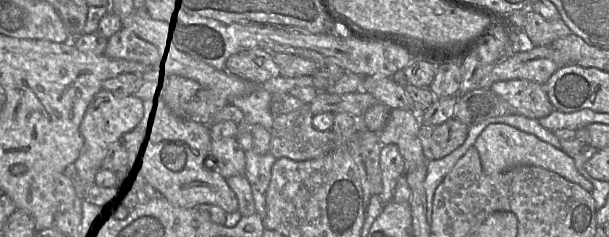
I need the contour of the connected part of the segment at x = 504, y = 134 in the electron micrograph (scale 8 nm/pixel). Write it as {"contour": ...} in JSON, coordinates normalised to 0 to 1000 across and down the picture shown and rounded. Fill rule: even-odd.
{"contour":[[[813,519],[801,527],[785,574],[777,616],[787,646],[790,696],[798,738],[829,726],[856,696],[872,696],[908,722],[952,781],[967,814],[974,802],[974,776],[952,730],[943,671],[923,629],[913,624],[882,574],[859,557],[834,523]]]}

